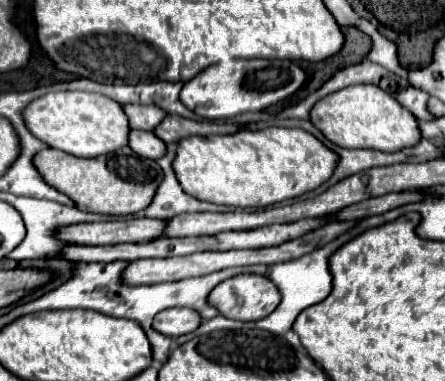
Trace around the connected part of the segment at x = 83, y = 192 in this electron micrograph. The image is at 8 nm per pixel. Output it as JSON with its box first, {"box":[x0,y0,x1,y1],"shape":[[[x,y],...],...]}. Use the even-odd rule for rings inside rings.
{"box":[33,147,163,215],"shape":[[[47,147],[35,155],[33,163],[43,179],[57,191],[71,197],[81,211],[103,215],[133,215],[143,211],[151,205],[163,177],[157,161],[133,153],[129,147],[89,159]]]}

